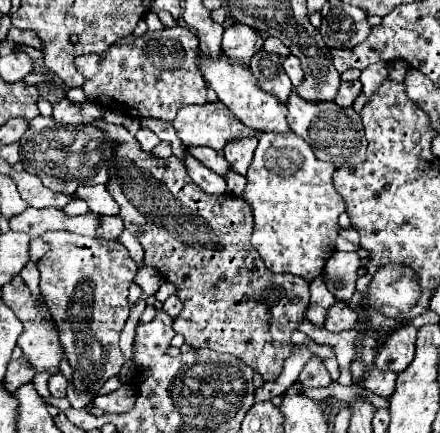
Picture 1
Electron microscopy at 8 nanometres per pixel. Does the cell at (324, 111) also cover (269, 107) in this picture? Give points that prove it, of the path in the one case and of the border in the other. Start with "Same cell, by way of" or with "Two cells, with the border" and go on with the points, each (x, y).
Two cells, with the border (286, 103), (288, 108), (288, 114), (286, 119), (289, 128), (291, 129), (291, 133)

